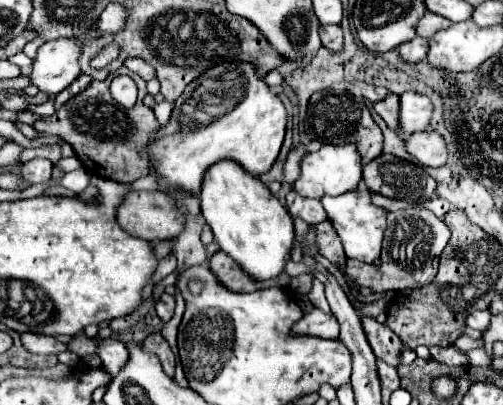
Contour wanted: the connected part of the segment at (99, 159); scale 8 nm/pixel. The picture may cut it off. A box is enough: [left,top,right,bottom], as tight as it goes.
[33,74,159,182]

